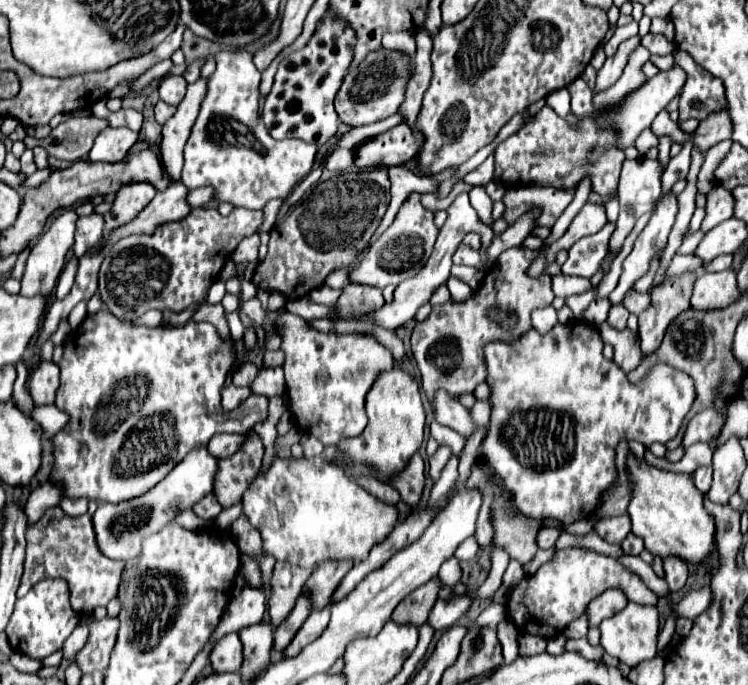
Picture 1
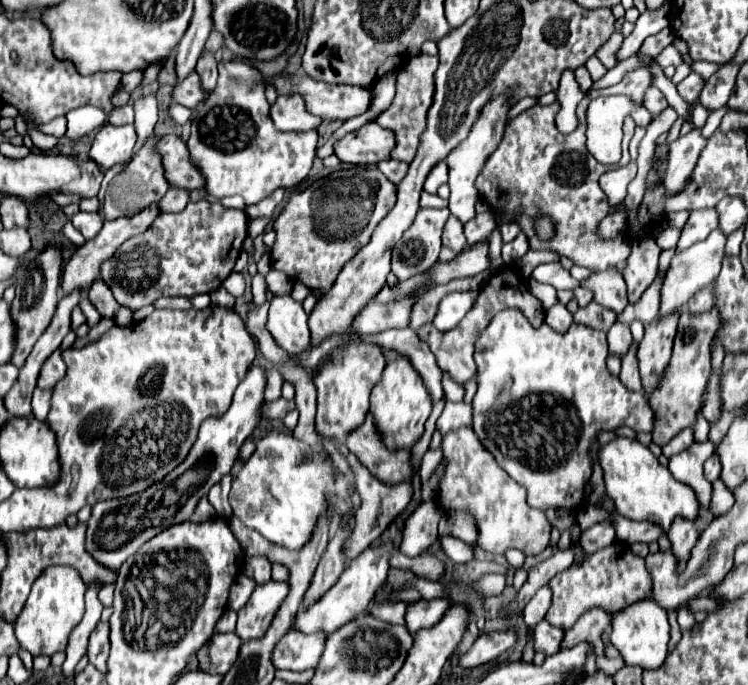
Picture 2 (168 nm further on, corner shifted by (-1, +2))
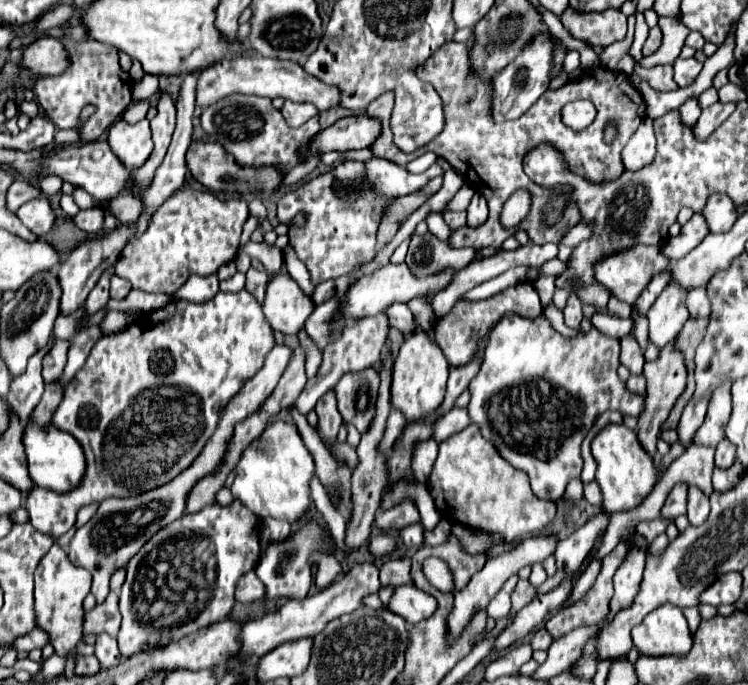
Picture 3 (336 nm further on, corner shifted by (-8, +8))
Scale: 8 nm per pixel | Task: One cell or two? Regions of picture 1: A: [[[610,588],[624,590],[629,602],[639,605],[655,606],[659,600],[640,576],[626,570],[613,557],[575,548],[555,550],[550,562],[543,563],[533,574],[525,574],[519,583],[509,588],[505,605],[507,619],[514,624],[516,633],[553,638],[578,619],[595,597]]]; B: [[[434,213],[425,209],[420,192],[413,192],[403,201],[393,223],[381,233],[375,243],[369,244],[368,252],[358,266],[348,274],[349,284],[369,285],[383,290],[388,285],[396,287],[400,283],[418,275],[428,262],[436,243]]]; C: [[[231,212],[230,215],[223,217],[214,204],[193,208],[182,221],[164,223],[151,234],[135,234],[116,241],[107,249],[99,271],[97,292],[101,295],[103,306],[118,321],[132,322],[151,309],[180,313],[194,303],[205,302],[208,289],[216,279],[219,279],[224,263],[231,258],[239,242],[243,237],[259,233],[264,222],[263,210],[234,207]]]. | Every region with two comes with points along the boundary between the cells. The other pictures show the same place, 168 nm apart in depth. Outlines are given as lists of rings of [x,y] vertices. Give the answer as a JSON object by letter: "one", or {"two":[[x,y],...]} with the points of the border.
{"A":"one","B":"one","C":"one"}

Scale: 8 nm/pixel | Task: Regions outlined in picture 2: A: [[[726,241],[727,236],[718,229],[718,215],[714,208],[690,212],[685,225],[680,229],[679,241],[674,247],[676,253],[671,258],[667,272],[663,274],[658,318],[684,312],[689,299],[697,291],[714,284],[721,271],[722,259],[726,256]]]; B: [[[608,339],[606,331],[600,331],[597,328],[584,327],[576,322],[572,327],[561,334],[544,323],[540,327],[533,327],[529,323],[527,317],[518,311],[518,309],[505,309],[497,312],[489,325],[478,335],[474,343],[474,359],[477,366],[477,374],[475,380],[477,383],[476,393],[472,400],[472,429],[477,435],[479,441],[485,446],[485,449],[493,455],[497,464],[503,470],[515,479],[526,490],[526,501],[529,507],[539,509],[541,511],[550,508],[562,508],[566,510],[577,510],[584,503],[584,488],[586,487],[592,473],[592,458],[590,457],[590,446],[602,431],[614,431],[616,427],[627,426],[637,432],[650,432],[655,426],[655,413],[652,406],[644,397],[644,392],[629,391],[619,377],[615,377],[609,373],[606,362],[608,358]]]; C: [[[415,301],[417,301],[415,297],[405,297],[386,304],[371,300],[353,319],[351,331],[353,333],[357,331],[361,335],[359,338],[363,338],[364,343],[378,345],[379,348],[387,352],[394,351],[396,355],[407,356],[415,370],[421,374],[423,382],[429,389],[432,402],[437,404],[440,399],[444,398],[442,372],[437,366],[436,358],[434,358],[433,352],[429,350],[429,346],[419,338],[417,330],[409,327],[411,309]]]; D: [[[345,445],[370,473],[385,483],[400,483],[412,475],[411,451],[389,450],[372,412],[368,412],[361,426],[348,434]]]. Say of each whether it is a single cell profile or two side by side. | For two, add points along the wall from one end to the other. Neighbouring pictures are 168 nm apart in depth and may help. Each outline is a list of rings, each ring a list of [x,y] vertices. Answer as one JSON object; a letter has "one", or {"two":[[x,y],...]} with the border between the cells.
{"A":{"two":[[717,228],[703,240],[676,252]]},"B":"one","C":{"two":[[408,327],[388,328],[362,337]]},"D":"one"}

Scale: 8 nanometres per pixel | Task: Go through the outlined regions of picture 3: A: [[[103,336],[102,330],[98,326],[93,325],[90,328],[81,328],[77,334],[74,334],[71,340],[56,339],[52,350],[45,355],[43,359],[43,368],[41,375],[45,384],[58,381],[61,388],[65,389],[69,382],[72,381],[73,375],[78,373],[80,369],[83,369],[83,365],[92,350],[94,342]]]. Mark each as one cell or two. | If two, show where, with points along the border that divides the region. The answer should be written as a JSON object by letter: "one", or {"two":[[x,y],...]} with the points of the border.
{"A":{"two":[[70,340],[66,353],[66,363],[58,380]]}}

